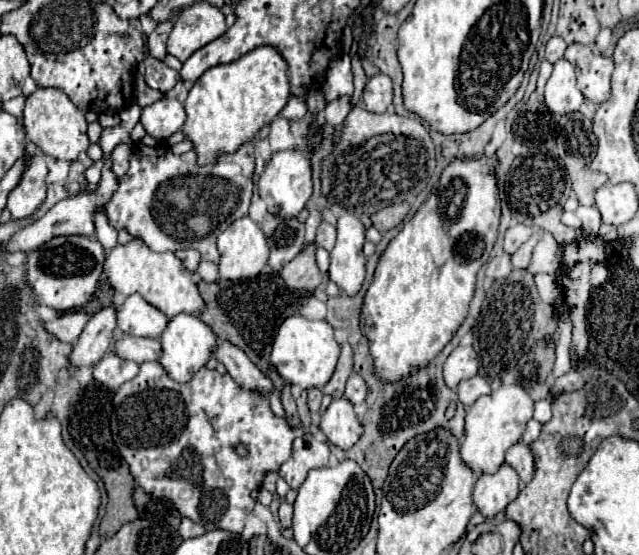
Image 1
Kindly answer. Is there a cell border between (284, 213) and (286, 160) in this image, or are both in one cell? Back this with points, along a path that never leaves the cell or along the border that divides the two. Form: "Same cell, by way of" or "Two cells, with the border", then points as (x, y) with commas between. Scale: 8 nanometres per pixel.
Same cell, by way of (287, 196)

